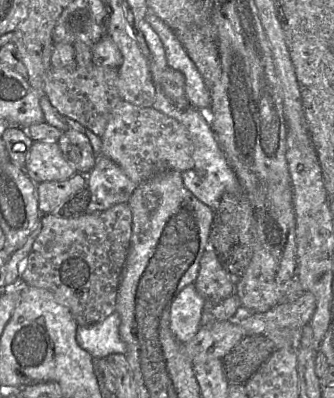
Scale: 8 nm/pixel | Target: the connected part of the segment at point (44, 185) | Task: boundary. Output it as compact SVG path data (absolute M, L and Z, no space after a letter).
M76 173L63 181L45 181L36 184L41 215L54 213L72 195L86 187L88 187L86 175L81 173Z

